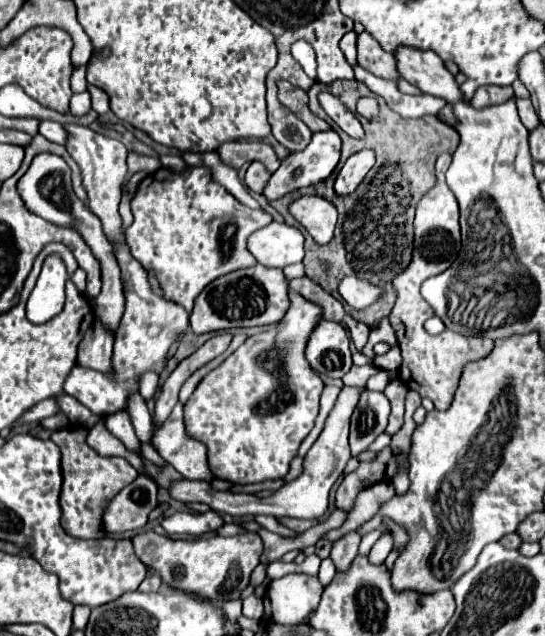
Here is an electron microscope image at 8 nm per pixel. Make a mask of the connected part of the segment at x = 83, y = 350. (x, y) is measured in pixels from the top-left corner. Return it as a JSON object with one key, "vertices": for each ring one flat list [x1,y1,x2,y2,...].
{"vertices":[[96,321,78,347,78,365,112,375,112,335]]}

